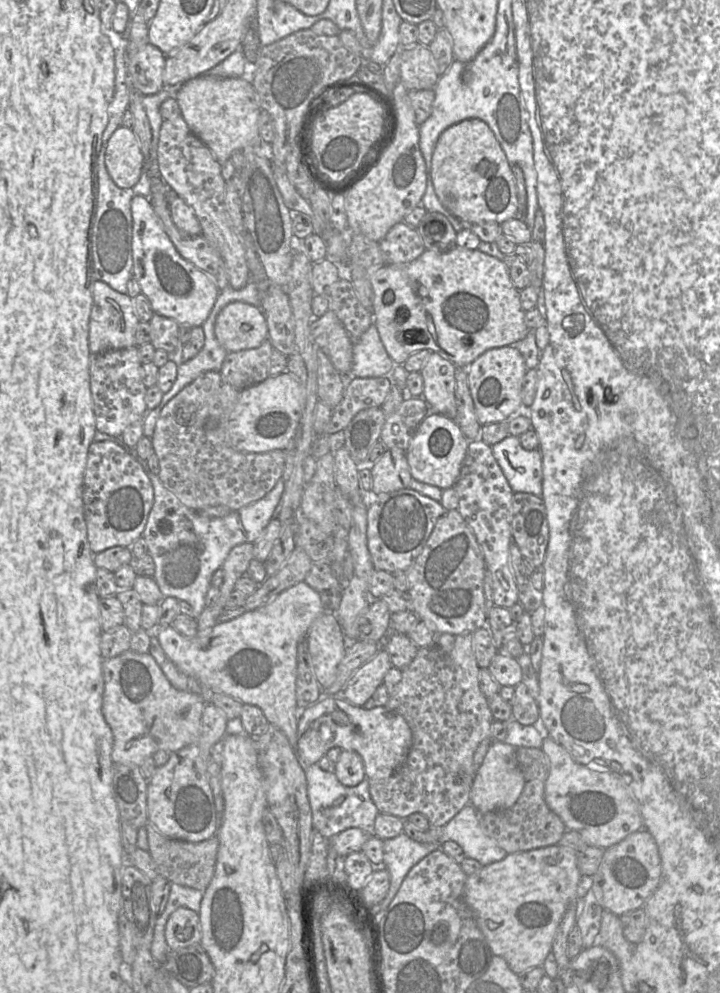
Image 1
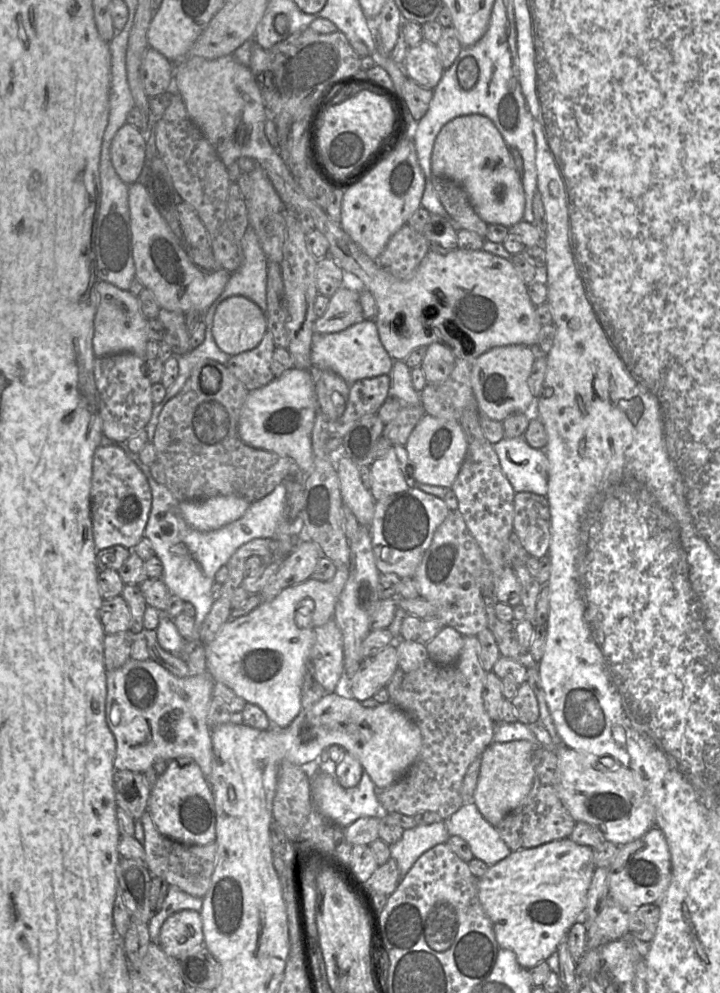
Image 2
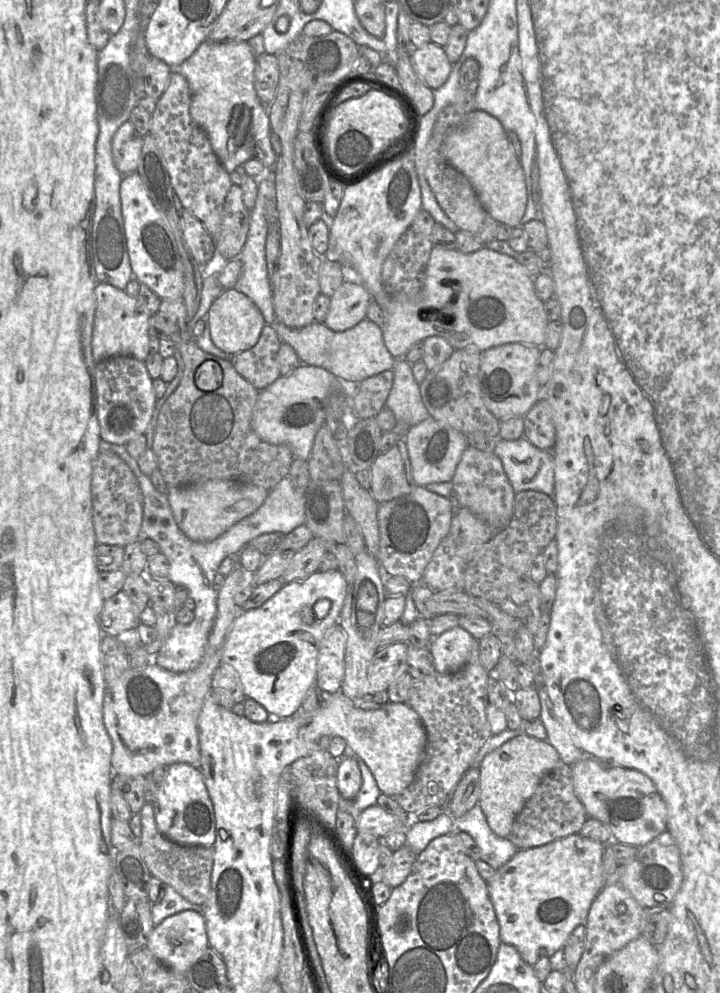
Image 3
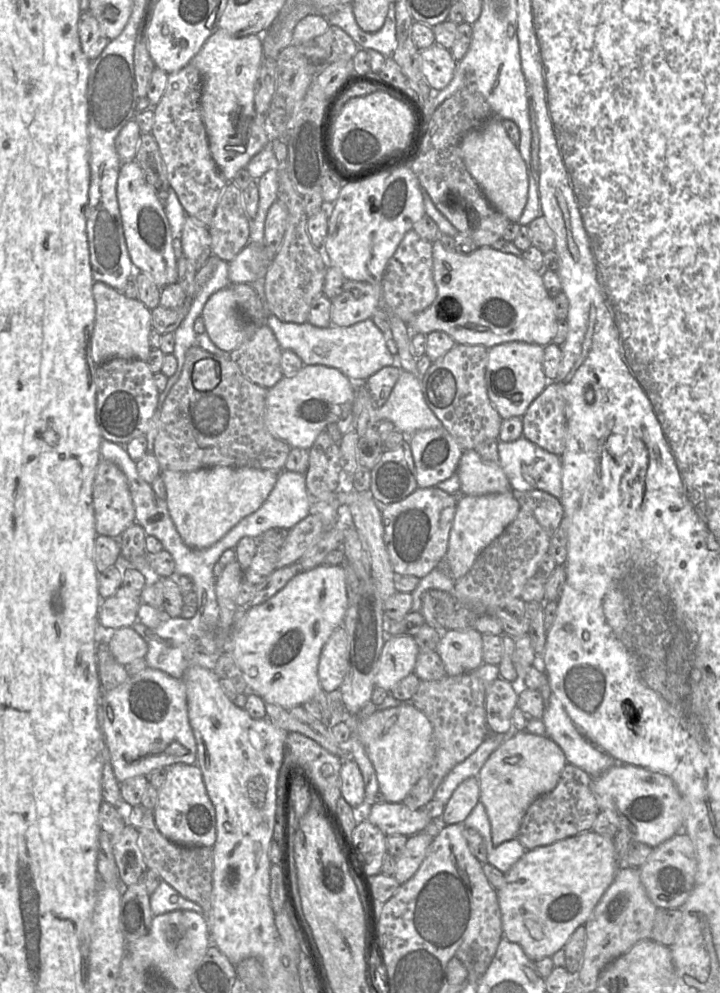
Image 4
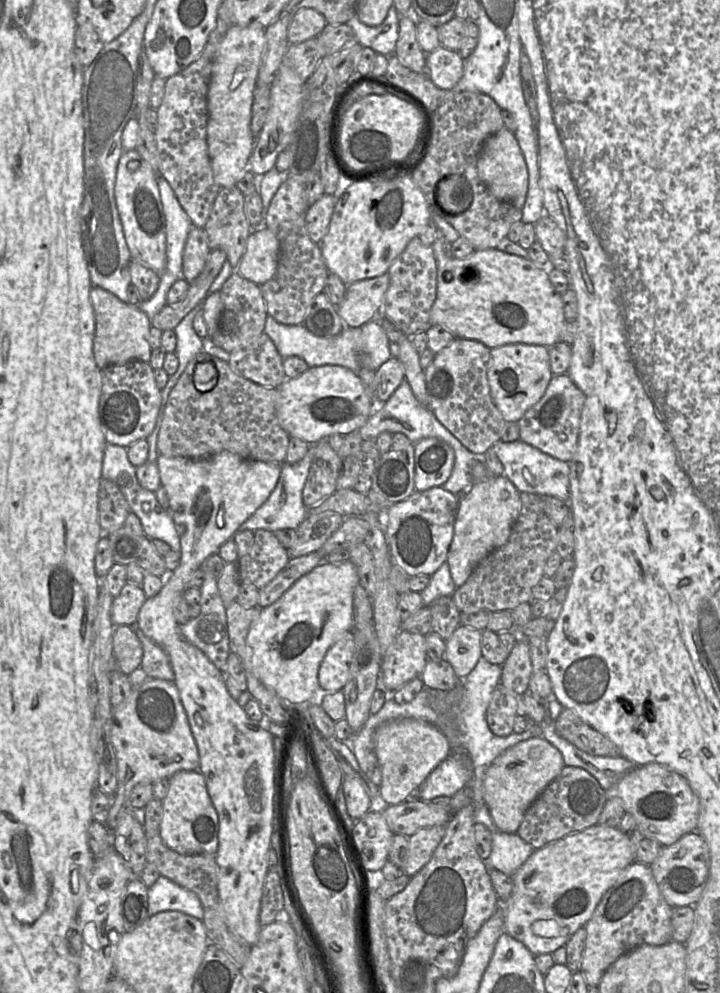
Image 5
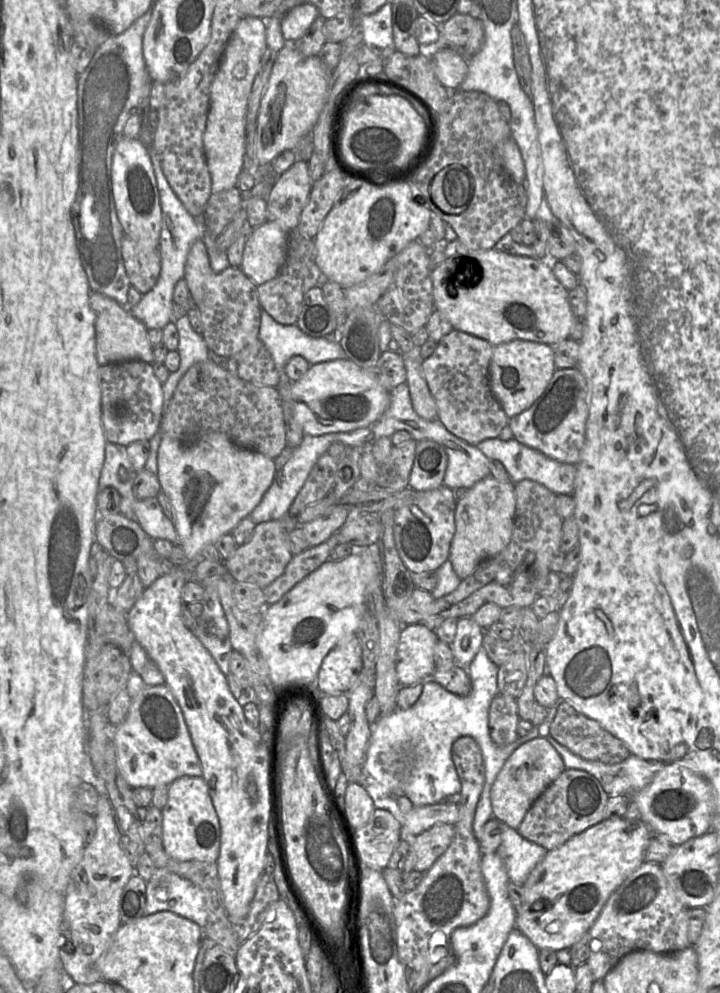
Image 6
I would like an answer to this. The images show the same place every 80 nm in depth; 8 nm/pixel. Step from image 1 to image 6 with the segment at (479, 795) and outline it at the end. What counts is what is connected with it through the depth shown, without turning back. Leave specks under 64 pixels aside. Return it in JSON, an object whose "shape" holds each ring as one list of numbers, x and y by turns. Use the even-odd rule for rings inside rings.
{"shape":[[546,737,534,738,519,746,506,760,491,788,493,816,518,829,527,811,543,791,565,770,559,753]]}

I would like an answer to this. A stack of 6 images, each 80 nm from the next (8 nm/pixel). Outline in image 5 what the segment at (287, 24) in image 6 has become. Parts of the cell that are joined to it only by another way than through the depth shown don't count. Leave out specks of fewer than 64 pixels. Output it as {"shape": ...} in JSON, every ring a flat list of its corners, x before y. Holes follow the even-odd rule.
{"shape":[[301,9,296,13,288,28,290,45,299,44,320,35,327,21,314,9]]}

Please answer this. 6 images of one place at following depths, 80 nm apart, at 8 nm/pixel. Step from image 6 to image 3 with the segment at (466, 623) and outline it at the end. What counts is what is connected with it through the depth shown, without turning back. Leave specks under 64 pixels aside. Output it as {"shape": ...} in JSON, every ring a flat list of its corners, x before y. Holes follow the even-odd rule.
{"shape":[[458,626,434,637,429,650,435,670,441,674,454,673,463,668,473,652,477,640]]}

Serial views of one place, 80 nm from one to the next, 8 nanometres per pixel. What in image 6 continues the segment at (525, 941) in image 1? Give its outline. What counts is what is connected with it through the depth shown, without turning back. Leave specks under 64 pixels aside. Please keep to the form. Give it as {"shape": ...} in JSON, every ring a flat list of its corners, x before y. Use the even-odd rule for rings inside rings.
{"shape":[[610,818,547,851,522,885,522,902,516,909,515,928,539,950,570,950,589,931,612,892,644,862,644,853,653,835,649,826,641,820]]}

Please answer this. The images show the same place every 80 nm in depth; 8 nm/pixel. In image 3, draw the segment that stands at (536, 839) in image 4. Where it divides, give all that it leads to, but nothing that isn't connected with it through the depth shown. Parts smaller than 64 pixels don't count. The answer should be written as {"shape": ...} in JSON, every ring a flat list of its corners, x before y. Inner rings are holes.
{"shape":[[560,760,543,777,535,793,519,812,507,838,518,849,538,847,579,833,587,818,586,810,574,790,572,768]]}

